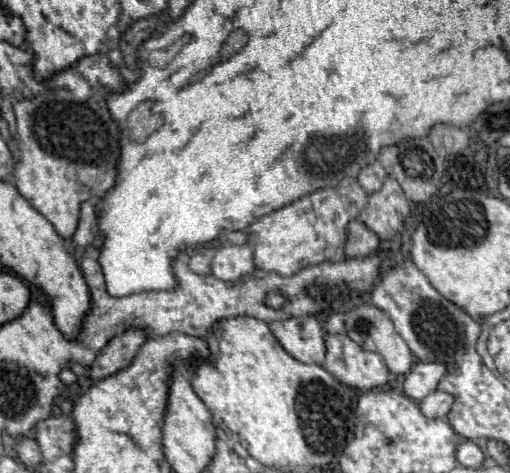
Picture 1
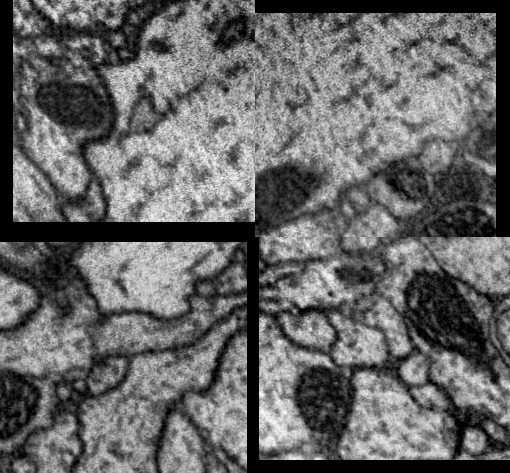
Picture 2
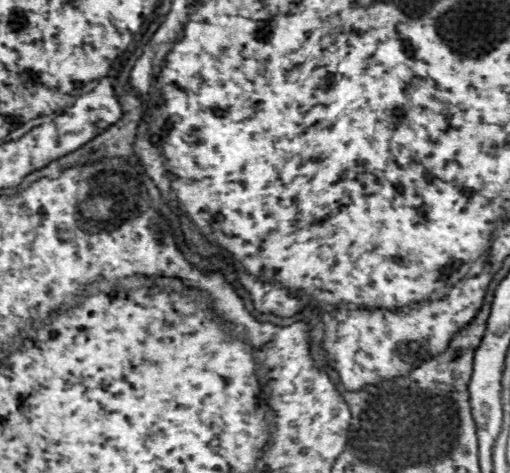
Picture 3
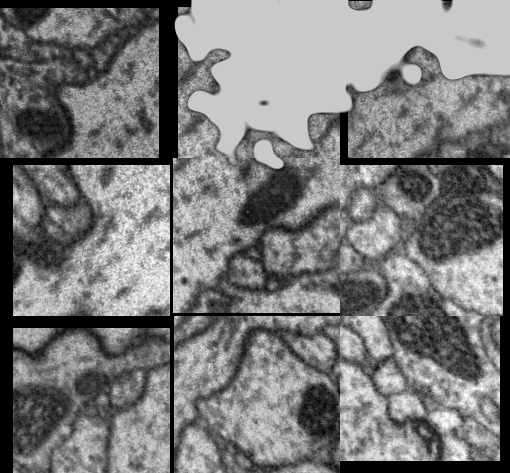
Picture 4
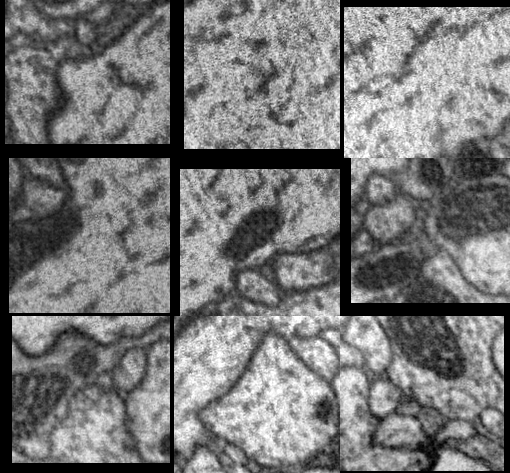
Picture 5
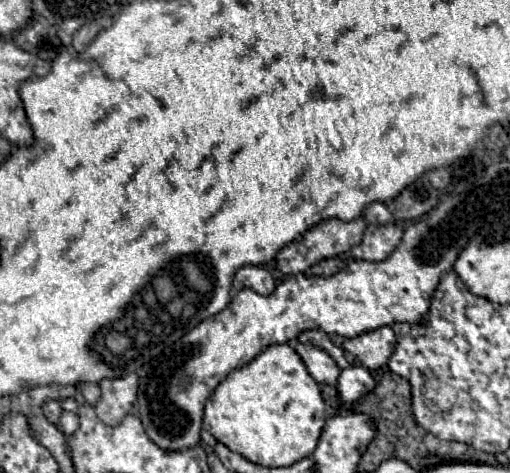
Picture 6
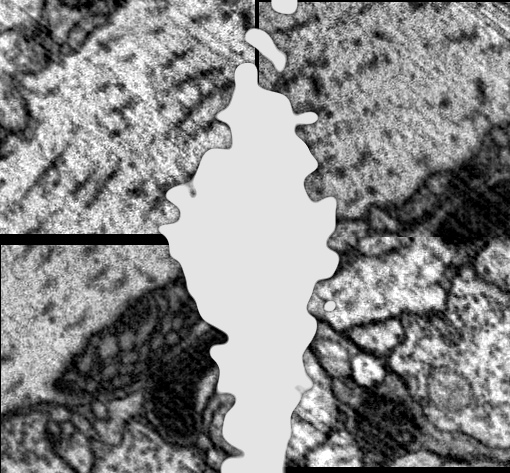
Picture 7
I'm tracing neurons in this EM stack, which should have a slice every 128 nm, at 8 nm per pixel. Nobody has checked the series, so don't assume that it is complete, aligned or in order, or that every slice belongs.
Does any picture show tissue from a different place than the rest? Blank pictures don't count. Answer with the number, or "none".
3

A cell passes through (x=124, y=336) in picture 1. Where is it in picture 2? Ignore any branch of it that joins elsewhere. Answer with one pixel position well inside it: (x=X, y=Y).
(x=107, y=374)

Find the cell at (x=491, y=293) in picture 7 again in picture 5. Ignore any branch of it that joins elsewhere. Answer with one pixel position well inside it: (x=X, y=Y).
(x=441, y=349)

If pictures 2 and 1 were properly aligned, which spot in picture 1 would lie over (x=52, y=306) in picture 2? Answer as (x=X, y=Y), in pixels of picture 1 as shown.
(x=60, y=300)

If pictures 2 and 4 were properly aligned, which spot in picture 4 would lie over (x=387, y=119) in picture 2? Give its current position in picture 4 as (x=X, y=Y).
(x=409, y=108)

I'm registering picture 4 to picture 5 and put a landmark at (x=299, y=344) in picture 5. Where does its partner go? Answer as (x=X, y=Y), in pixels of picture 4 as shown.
(x=299, y=343)

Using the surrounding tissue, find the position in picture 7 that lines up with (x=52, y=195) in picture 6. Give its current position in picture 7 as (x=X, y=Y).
(x=51, y=192)

